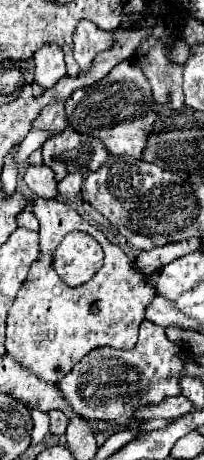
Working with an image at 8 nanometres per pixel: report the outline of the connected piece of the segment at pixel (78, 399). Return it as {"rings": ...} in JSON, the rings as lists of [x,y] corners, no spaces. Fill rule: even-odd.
{"rings":[[[144,321],[140,325],[140,339],[138,345],[130,351],[118,351],[112,347],[100,347],[90,351],[76,367],[58,381],[60,391],[64,399],[70,403],[70,407],[80,413],[84,419],[96,419],[96,421],[108,421],[112,425],[122,425],[128,427],[134,421],[134,409],[140,405],[158,405],[168,397],[180,395],[180,381],[184,373],[184,355],[178,345],[174,345],[168,337],[166,331],[150,321]]]}

